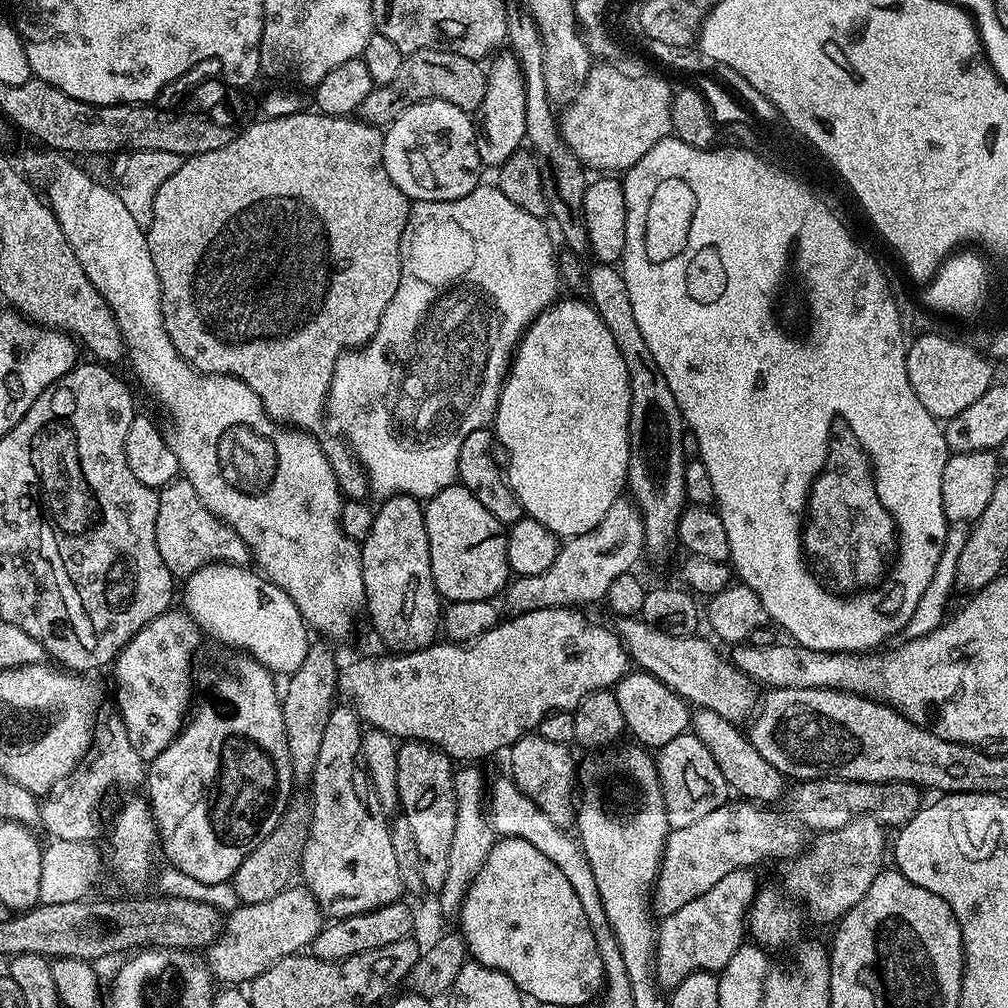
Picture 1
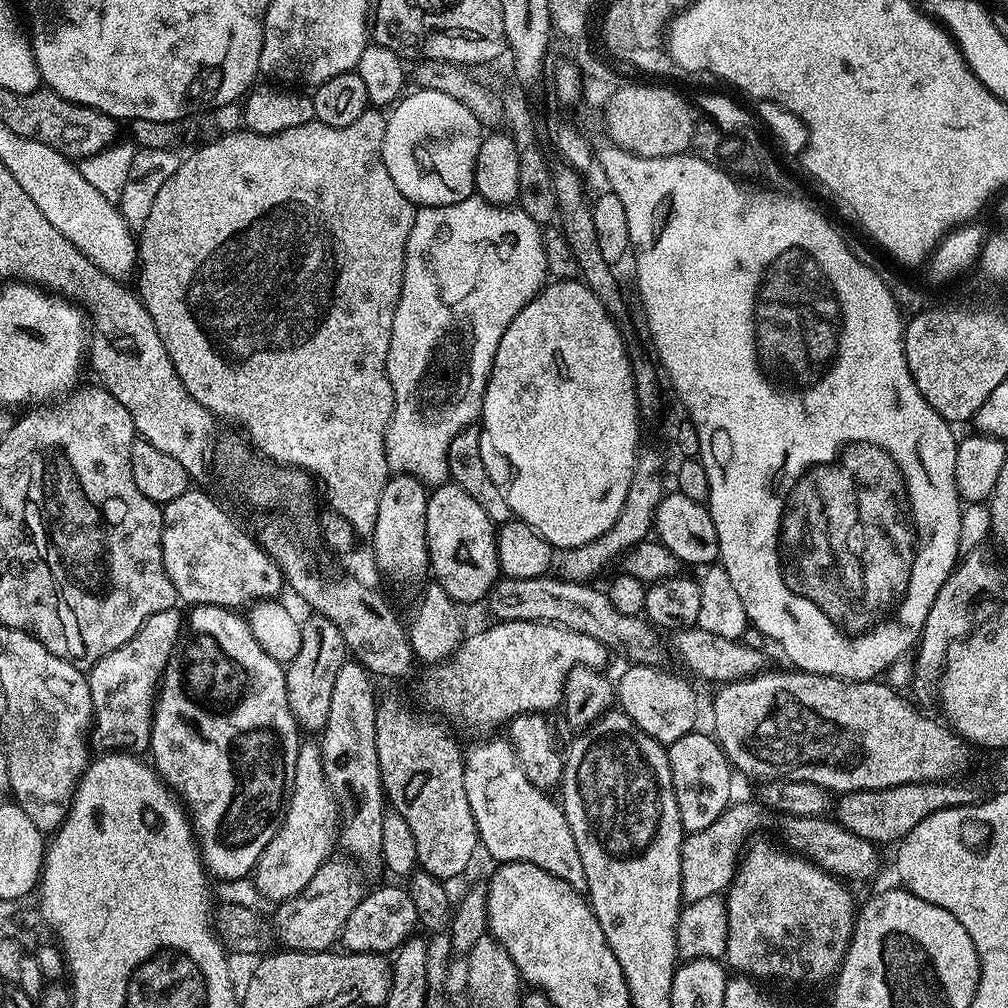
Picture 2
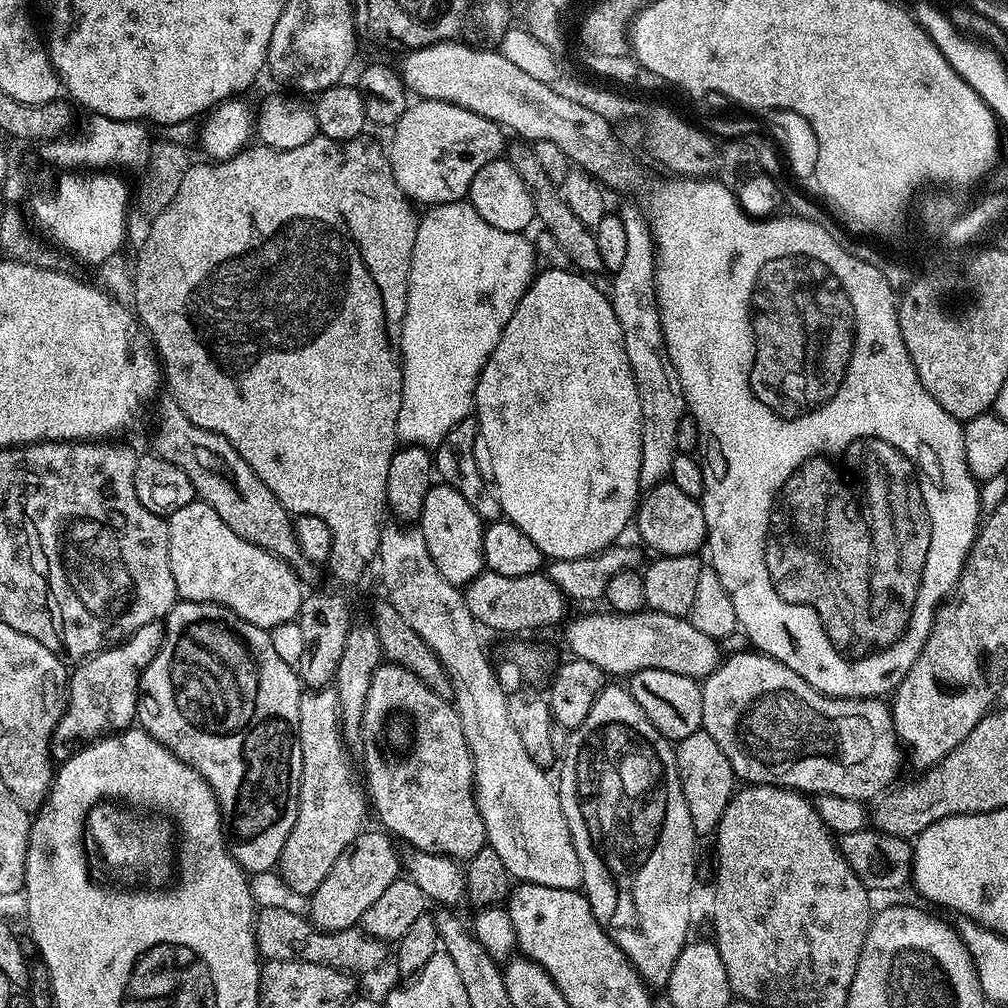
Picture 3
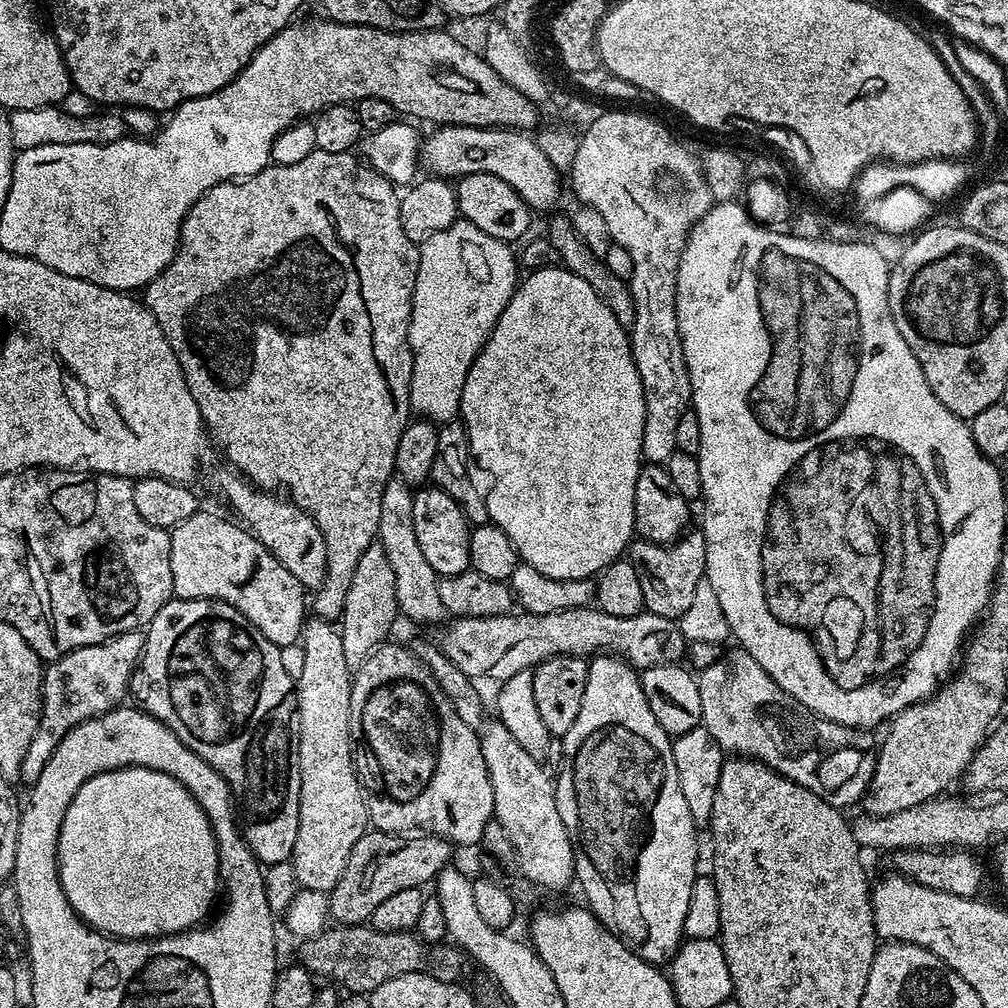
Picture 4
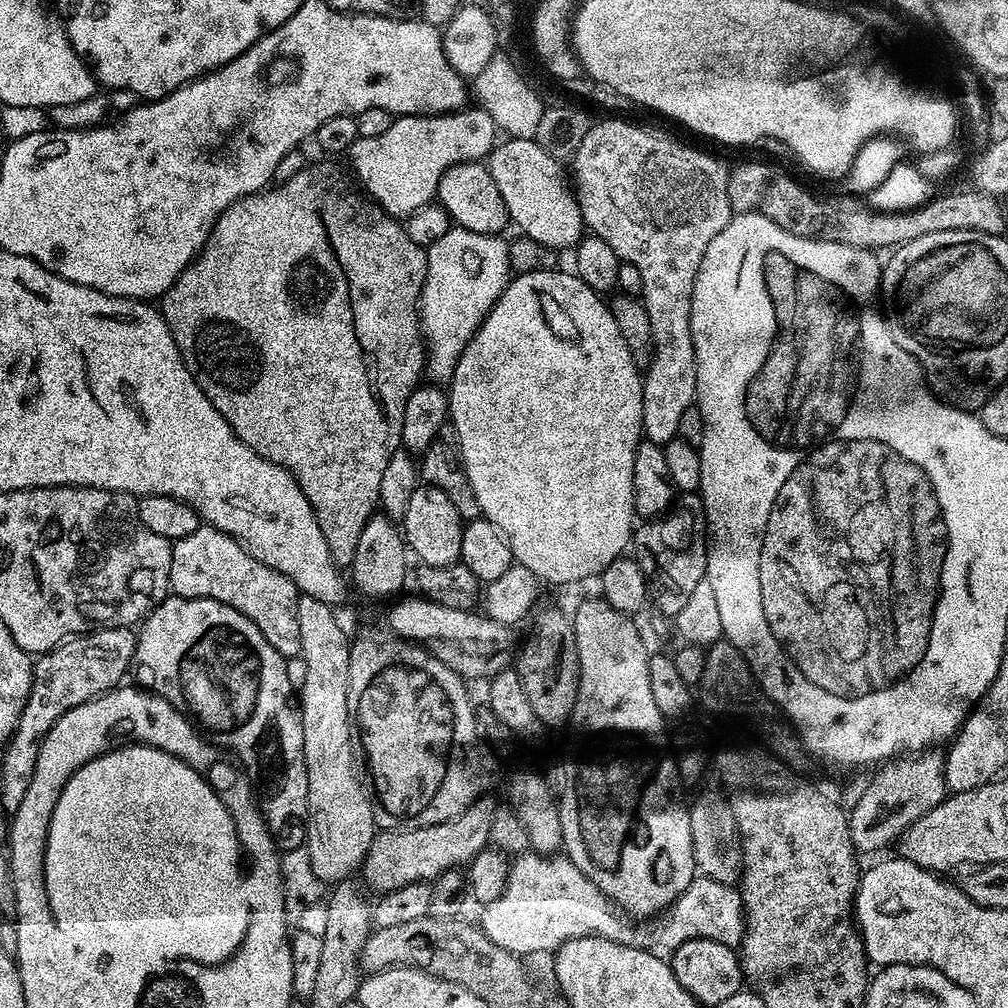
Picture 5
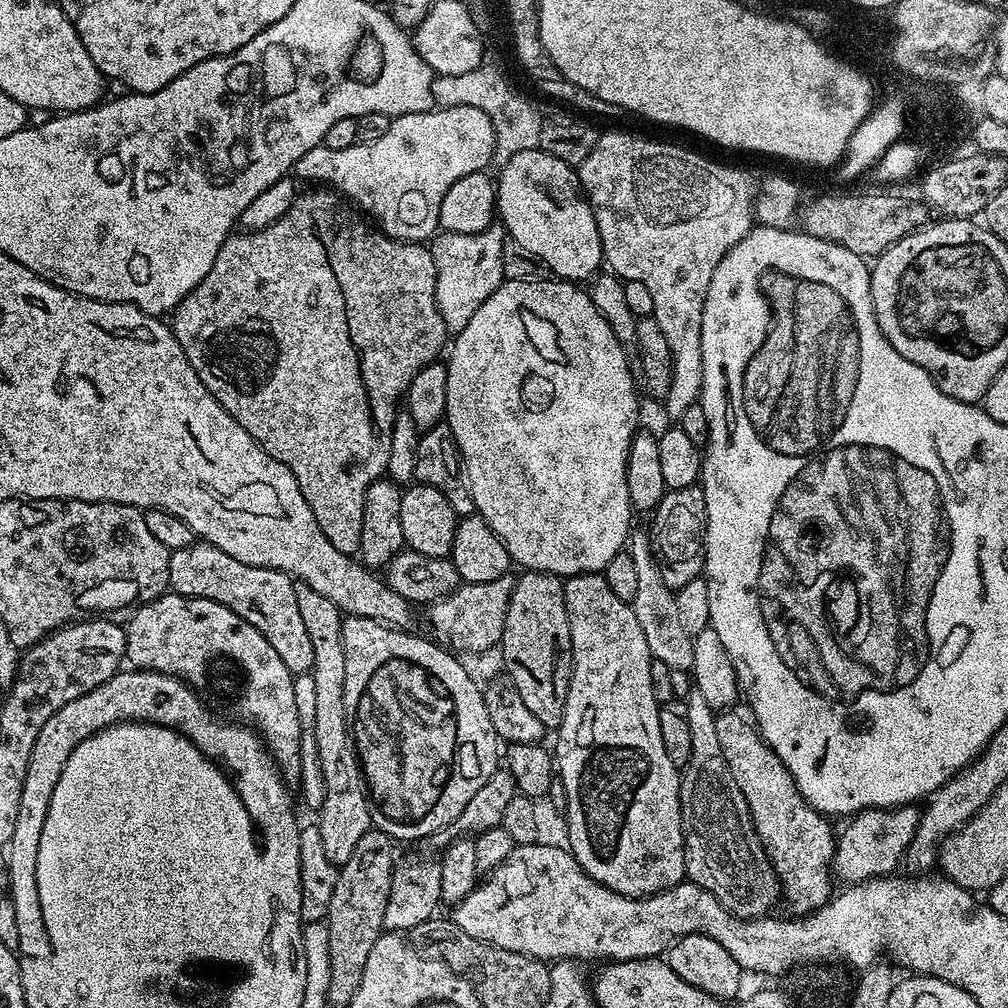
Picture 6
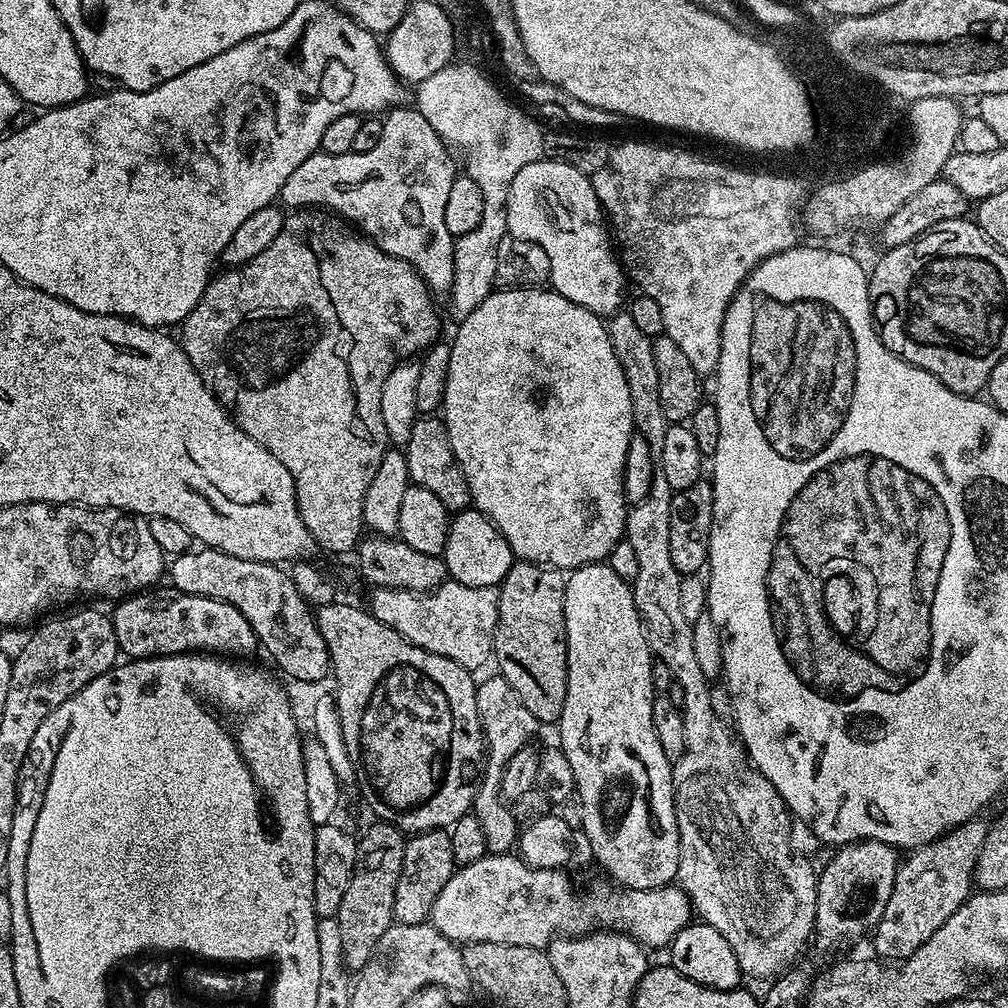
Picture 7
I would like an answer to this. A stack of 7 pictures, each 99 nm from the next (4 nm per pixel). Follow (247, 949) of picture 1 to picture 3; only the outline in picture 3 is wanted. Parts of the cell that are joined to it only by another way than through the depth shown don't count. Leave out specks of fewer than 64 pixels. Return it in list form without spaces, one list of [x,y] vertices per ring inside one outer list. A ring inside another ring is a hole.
[[[361,831],[354,842],[350,842],[342,850],[334,866],[330,866],[326,878],[322,878],[322,882],[312,891],[307,901],[307,915],[316,927],[326,932],[357,927],[362,914],[374,904],[375,899],[386,890],[386,886],[401,879],[402,858],[400,862],[400,856],[392,845],[393,837],[383,831],[368,831]]]

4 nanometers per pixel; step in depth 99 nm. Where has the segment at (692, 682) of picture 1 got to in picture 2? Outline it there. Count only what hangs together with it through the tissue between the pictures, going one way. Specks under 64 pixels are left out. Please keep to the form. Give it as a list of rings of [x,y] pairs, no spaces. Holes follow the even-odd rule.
[[[556,574],[538,578],[504,576],[487,592],[486,605],[496,615],[493,617],[497,621],[557,624],[566,630],[578,630],[578,634],[590,634],[590,638],[598,638],[598,642],[602,642],[613,653],[621,652],[629,656],[632,664],[659,665],[660,640],[656,637],[657,629],[647,619],[614,610],[607,591],[596,586],[592,582],[566,580]]]

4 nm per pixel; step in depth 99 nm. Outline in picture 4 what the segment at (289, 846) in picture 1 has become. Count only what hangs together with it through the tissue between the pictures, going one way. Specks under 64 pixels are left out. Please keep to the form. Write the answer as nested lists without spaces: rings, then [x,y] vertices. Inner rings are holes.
[[[312,618],[302,629],[304,661],[302,674],[294,680],[294,701],[300,711],[298,720],[298,770],[300,771],[300,805],[298,806],[298,838],[294,842],[291,865],[300,888],[331,893],[346,862],[350,862],[350,850],[354,842],[369,831],[368,800],[366,789],[358,775],[358,760],[354,755],[354,737],[350,722],[350,694],[352,693],[353,669],[346,662],[342,650],[342,638],[335,623]]]

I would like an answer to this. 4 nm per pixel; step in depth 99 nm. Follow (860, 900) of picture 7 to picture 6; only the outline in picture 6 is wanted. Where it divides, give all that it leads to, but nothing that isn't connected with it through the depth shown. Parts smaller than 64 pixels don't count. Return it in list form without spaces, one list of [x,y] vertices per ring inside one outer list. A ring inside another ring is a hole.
[[[901,806],[898,808],[890,808],[890,809],[866,808],[864,809],[863,812],[856,813],[855,816],[851,817],[851,819],[849,819],[847,823],[845,823],[848,825],[845,826],[844,833],[842,831],[839,833],[838,839],[836,841],[836,858],[834,861],[835,875],[839,877],[839,879],[841,876],[841,878],[845,880],[843,882],[845,885],[853,886],[856,884],[863,883],[864,880],[873,880],[876,876],[887,876],[889,874],[895,873],[897,869],[899,869],[896,867],[898,867],[900,864],[900,856],[902,860],[902,853],[905,851],[905,849],[907,849],[908,845],[911,844],[912,839],[914,838],[914,834],[916,833],[916,827],[918,827],[920,824],[921,815],[922,815],[921,809],[916,806]]]

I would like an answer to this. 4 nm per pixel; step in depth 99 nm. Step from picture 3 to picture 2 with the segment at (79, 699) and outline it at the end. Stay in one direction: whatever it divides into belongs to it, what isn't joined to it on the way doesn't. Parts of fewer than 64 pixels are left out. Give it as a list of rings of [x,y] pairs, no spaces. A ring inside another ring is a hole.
[[[175,607],[162,610],[150,618],[118,650],[106,654],[101,660],[96,661],[91,668],[87,669],[88,686],[90,688],[90,698],[92,699],[92,724],[94,727],[90,732],[90,740],[96,744],[101,744],[104,750],[131,750],[140,754],[152,743],[152,710],[158,685],[161,676],[164,675],[164,667],[168,665],[168,659],[176,649],[182,635],[182,616],[176,613]]]

